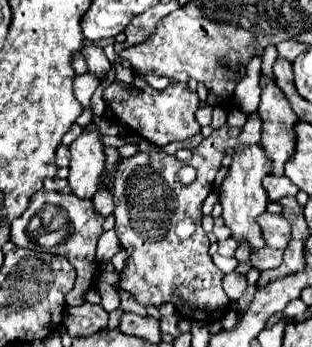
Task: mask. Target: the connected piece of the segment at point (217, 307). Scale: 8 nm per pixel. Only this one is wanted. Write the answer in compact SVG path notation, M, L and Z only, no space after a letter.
M223 125L221 129L215 129L211 137L205 137L197 145L197 149L191 149L193 157L187 163L197 169L197 179L191 185L179 183L177 171L181 169L183 163L167 153L137 153L119 163L115 185L113 185L113 201L115 201L113 215L115 215L117 237L127 253L125 267L119 273L121 275L119 285L123 291L129 291L139 305L159 307L161 303L173 303L181 317L191 321L205 321L205 323L217 321L229 309L231 301L221 287L221 279L225 273L215 267L215 263L207 253L209 239L205 237L205 231L201 227L201 203L205 201L205 197L214 186L221 159L225 157L225 149L242 145L236 143L239 143L239 137L229 137L227 125Z

